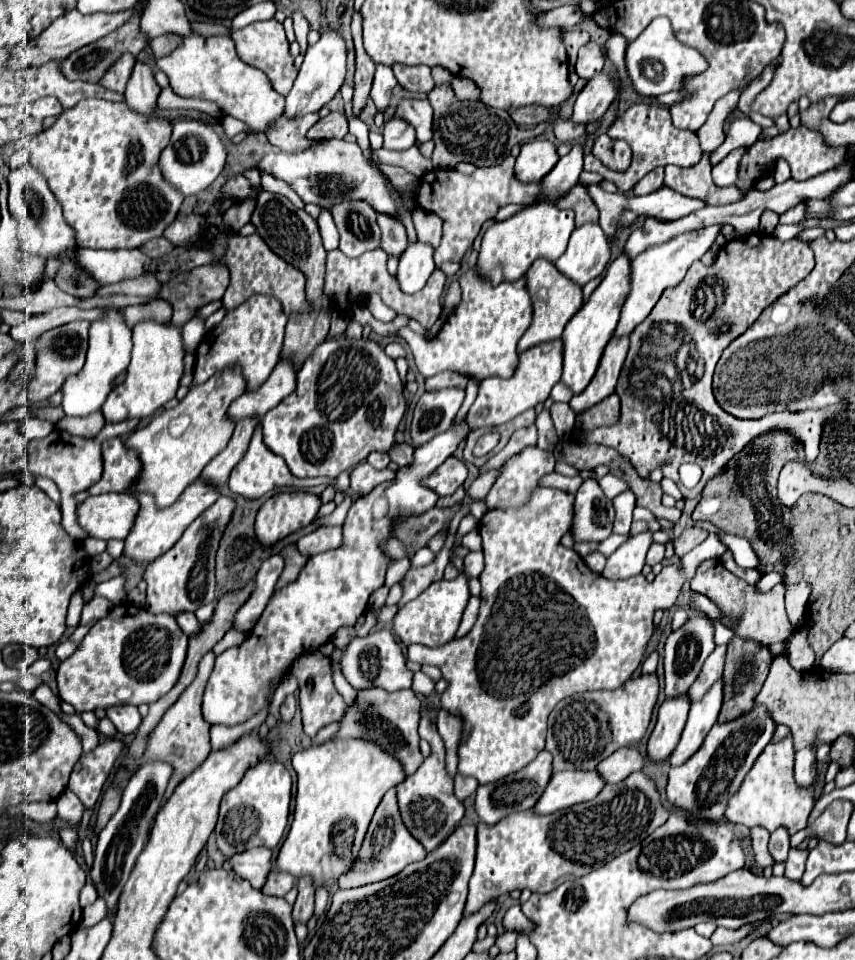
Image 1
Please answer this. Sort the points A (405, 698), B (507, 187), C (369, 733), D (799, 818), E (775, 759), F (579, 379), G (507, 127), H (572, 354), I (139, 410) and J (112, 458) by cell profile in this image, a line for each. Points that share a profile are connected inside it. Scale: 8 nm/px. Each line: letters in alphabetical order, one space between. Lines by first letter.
A C
B
D E
F H
G
I
J

